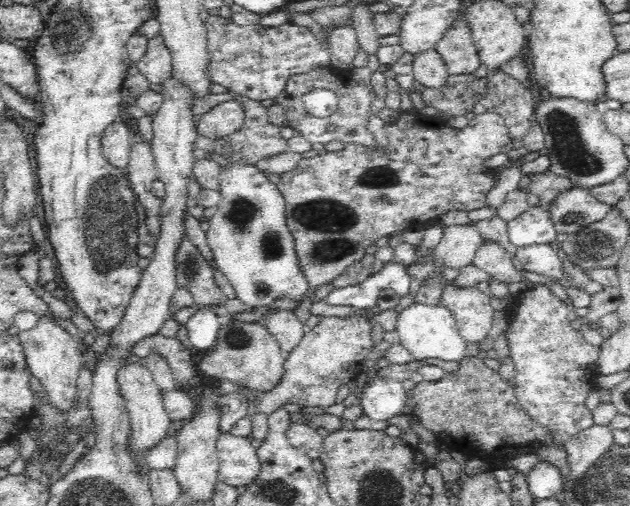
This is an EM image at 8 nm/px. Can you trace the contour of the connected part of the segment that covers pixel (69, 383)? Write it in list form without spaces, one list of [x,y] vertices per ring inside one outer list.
[[[49,316],[41,317],[38,320],[38,324],[35,325],[31,330],[25,332],[19,331],[17,335],[21,341],[29,371],[31,371],[33,378],[37,379],[41,385],[41,394],[45,395],[46,403],[51,404],[51,406],[55,406],[55,408],[59,408],[59,410],[62,410],[60,413],[62,413],[63,417],[65,417],[66,411],[75,409],[73,400],[75,400],[77,394],[77,378],[81,376],[79,370],[81,370],[82,367],[82,355],[77,347],[78,342],[76,338],[63,329],[61,325],[55,325],[55,323],[51,323],[51,321],[49,321]]]

